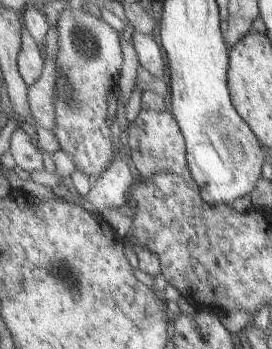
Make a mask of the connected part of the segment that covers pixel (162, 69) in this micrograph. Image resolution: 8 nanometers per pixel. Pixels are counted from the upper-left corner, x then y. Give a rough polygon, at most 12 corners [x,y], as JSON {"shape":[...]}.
{"shape":[[133,31],[138,61],[149,73],[167,73],[165,55],[151,34]]}

